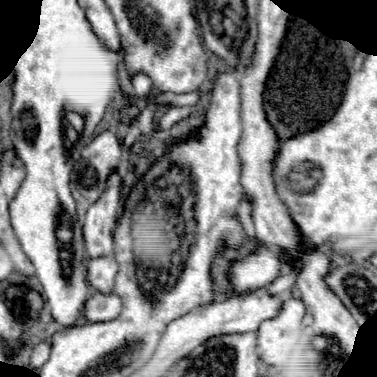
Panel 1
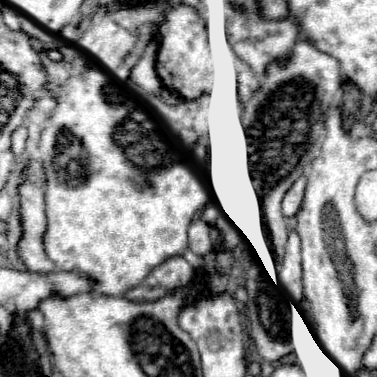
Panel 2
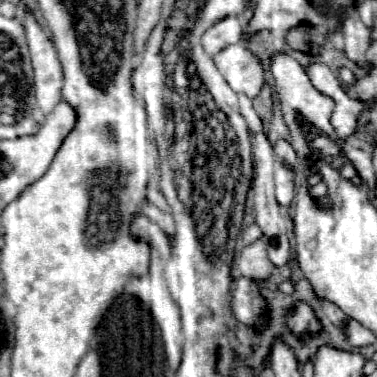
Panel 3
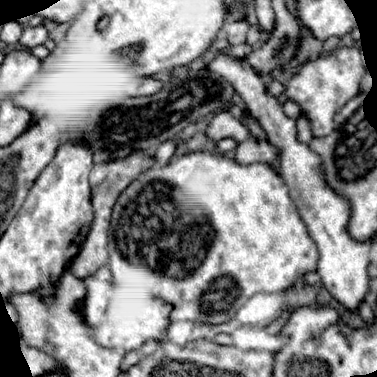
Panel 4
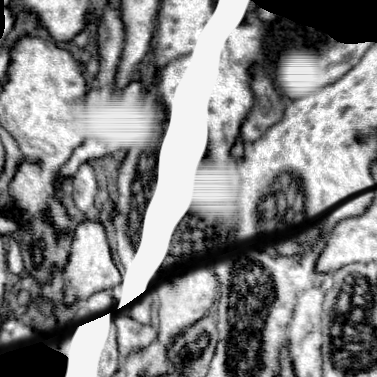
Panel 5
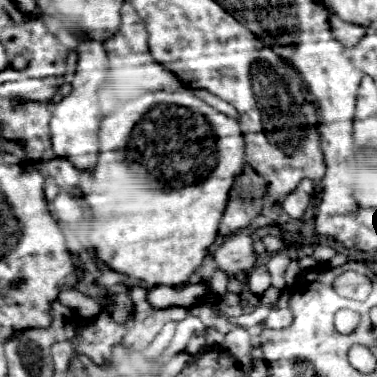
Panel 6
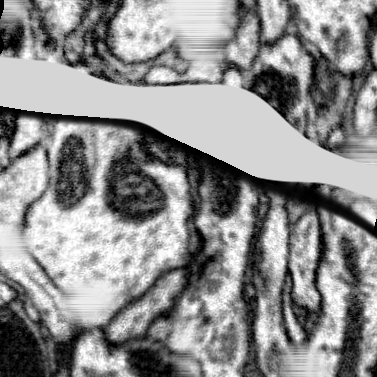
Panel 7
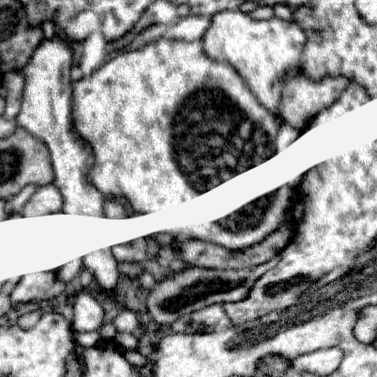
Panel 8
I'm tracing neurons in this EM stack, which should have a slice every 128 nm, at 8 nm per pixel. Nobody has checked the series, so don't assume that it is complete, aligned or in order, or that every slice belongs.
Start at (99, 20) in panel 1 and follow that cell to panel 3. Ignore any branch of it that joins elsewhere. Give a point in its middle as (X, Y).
(358, 336)

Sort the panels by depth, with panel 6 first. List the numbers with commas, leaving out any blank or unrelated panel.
6, 8, 4, 2, 7, 5, 3, 1

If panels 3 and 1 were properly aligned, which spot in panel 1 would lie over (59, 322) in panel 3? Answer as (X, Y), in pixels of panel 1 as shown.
(360, 115)

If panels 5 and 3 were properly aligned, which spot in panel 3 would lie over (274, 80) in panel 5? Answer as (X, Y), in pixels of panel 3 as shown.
(147, 323)

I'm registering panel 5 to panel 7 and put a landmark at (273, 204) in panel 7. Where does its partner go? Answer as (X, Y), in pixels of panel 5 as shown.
(107, 169)

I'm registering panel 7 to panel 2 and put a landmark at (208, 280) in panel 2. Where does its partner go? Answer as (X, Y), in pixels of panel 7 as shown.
(218, 280)

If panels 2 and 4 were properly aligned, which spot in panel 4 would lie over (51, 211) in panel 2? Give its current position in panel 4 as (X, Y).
(271, 300)

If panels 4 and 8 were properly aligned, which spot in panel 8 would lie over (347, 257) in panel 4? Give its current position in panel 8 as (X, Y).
(43, 62)

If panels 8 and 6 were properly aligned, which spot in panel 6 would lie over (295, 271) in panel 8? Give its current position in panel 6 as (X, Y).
(260, 102)

